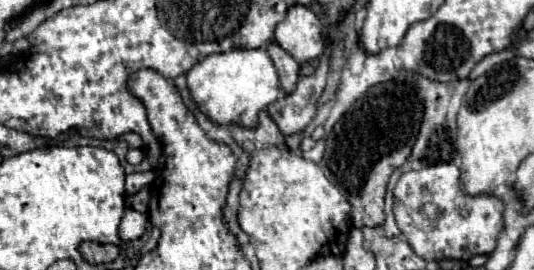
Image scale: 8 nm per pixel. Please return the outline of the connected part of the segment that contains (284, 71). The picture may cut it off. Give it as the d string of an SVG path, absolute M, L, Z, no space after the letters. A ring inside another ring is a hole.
M274 42L268 44L268 56L272 58L272 62L276 66L282 92L286 92L286 94L294 92L296 80L298 80L298 68L300 68L298 62L288 52L284 52L278 44L274 44Z

